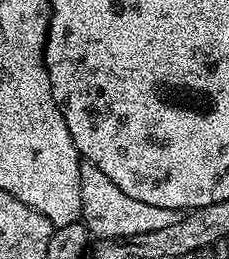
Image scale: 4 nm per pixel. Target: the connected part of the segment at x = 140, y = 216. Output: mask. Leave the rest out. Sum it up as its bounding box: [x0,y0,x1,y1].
[80,161,182,239]

